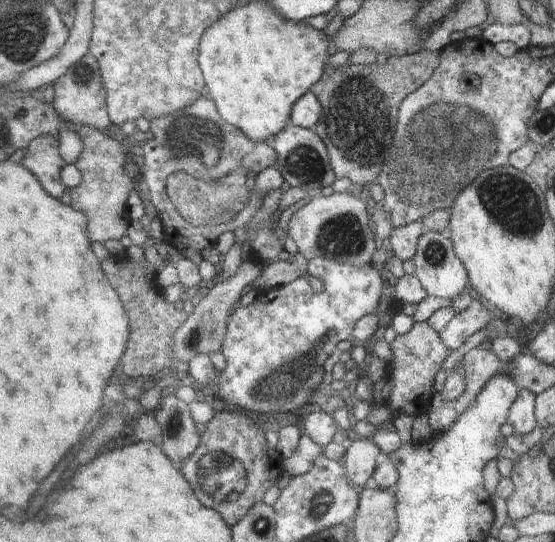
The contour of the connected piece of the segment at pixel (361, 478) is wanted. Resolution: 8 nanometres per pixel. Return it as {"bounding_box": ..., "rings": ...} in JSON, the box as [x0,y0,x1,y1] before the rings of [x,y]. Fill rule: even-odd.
{"bounding_box":[341,437,381,488],"rings":[[[352,437],[349,438],[341,461],[349,482],[357,485],[357,488],[363,488],[369,477],[375,473],[381,456],[379,446],[371,439],[356,441]]]}

